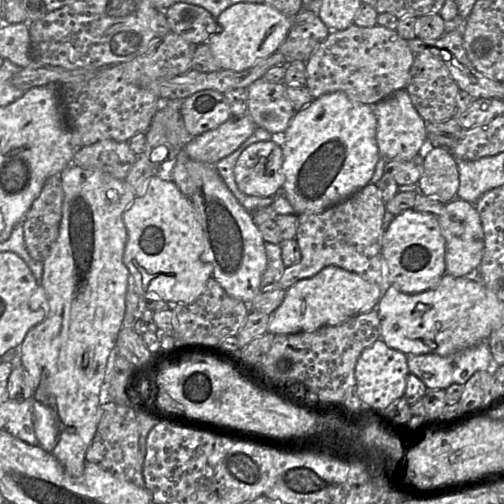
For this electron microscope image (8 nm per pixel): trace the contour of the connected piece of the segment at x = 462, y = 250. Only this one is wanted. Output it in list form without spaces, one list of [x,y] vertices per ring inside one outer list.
[[[455,198],[445,204],[441,214],[437,218],[445,239],[446,274],[455,277],[470,274],[481,263],[484,252],[483,228],[474,205]]]

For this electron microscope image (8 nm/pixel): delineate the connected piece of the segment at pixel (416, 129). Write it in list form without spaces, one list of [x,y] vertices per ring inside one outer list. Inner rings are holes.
[[[401,89],[372,106],[377,119],[376,142],[387,160],[409,161],[427,146],[426,122],[416,111],[409,93]]]

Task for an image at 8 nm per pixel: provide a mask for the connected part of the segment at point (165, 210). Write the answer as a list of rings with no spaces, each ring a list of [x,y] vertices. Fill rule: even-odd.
[[[155,175],[124,211],[123,221],[128,232],[123,261],[136,292],[153,300],[194,302],[212,277],[213,264],[208,240],[190,199],[172,180]]]

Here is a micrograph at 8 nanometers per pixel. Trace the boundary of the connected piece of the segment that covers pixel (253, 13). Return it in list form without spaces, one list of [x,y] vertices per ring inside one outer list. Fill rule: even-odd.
[[[240,2],[216,18],[218,29],[207,44],[221,70],[244,71],[257,61],[274,54],[292,28],[292,18],[265,3]]]

